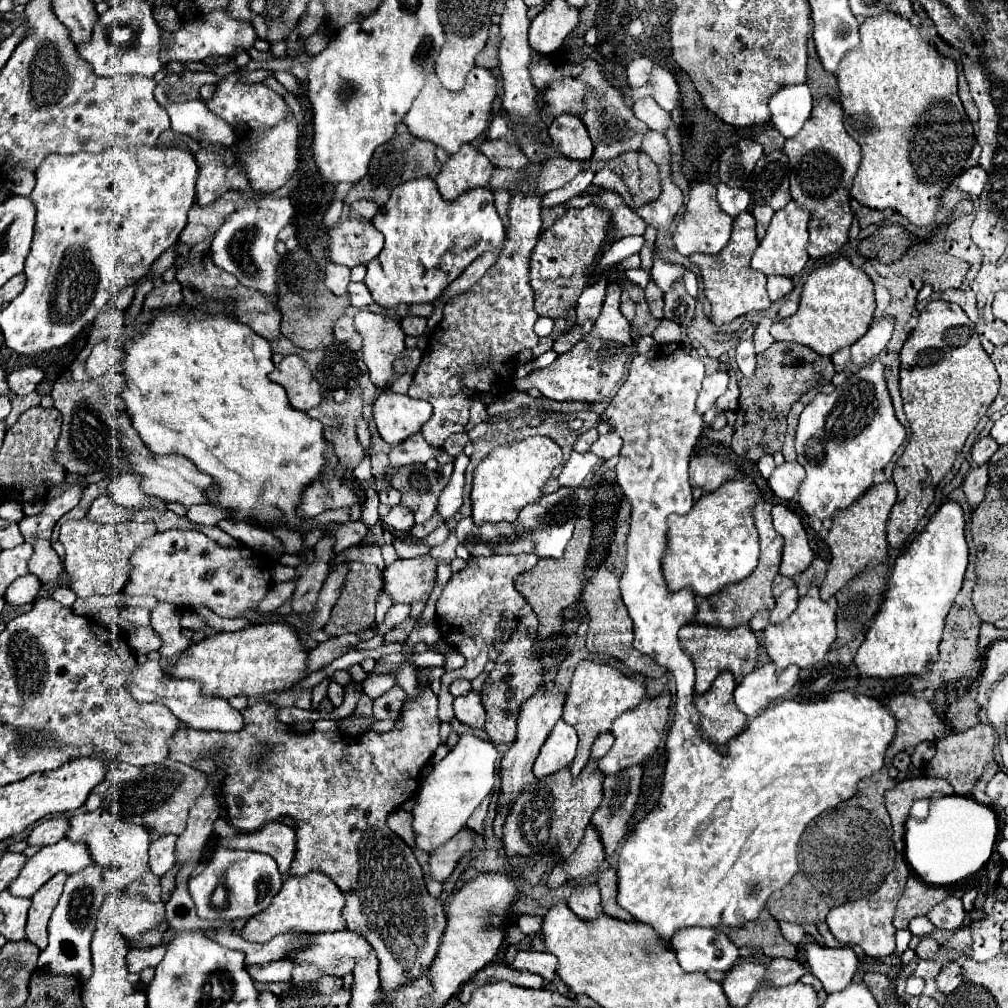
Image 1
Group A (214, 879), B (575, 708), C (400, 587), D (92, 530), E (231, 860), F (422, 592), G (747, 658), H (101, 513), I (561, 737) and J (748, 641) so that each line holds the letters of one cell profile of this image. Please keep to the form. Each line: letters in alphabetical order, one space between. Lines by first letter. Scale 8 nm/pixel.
A E
B
C F
D
G J
H
I

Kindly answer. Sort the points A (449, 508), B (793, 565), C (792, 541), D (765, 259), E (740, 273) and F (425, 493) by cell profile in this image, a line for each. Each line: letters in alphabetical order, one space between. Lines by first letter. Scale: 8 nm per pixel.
A
B C
D
E
F

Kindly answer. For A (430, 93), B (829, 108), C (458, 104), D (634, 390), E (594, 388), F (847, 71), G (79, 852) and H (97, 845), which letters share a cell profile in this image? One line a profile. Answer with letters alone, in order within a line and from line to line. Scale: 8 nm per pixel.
A C
B
D
E
F
G
H

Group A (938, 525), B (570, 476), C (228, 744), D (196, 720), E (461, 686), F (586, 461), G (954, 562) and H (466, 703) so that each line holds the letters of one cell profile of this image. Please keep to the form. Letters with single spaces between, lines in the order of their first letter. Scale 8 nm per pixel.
A G
B F
C
D
E
H

